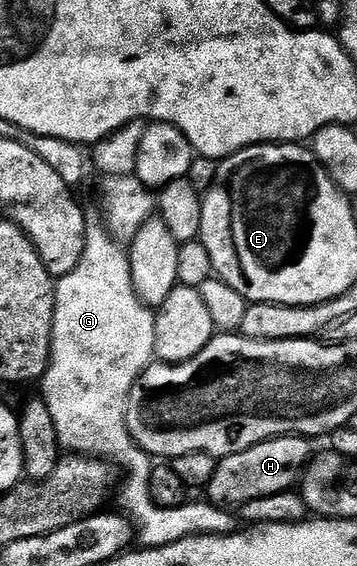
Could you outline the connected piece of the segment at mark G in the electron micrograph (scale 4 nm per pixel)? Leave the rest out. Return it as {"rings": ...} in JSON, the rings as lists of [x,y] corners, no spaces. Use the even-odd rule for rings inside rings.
{"rings":[[[89,212],[86,213],[85,216],[85,247],[83,248],[83,256],[79,260],[79,264],[75,264],[75,268],[71,273],[67,276],[63,276],[55,286],[55,293],[57,299],[55,300],[55,316],[53,317],[53,339],[51,340],[51,352],[49,353],[49,367],[47,368],[47,372],[45,373],[45,377],[40,379],[39,387],[41,386],[41,390],[39,390],[40,397],[45,399],[45,403],[47,404],[47,408],[51,411],[51,420],[55,420],[55,432],[59,436],[59,444],[61,445],[62,451],[65,452],[72,452],[75,454],[84,454],[86,456],[92,456],[94,458],[103,458],[108,460],[114,467],[120,468],[122,466],[125,469],[125,483],[121,486],[121,506],[120,509],[124,511],[126,515],[131,519],[134,527],[135,527],[135,538],[138,543],[142,547],[145,548],[152,548],[155,546],[166,546],[167,544],[175,544],[179,540],[183,540],[184,538],[190,538],[191,536],[195,536],[196,534],[235,534],[238,533],[239,530],[239,518],[236,513],[232,509],[229,508],[218,508],[216,505],[213,504],[204,504],[205,506],[200,506],[199,503],[190,501],[188,504],[181,507],[180,510],[176,512],[170,512],[167,508],[159,508],[154,502],[151,500],[151,488],[149,487],[149,477],[151,476],[151,472],[153,471],[153,467],[155,465],[154,459],[150,457],[150,455],[146,454],[144,450],[141,449],[140,446],[137,445],[137,442],[131,435],[129,435],[129,429],[127,428],[127,420],[125,419],[125,413],[127,412],[127,400],[129,399],[129,393],[131,392],[131,388],[135,384],[135,380],[137,377],[144,372],[145,369],[149,367],[149,363],[154,361],[157,349],[155,348],[155,336],[157,335],[157,320],[154,314],[154,311],[150,309],[150,307],[146,306],[144,302],[142,302],[141,297],[137,295],[135,292],[135,288],[133,287],[133,281],[131,280],[131,264],[129,263],[129,256],[126,250],[126,247],[122,245],[121,242],[116,240],[106,229],[105,223],[102,219],[102,215],[100,213]]]}

